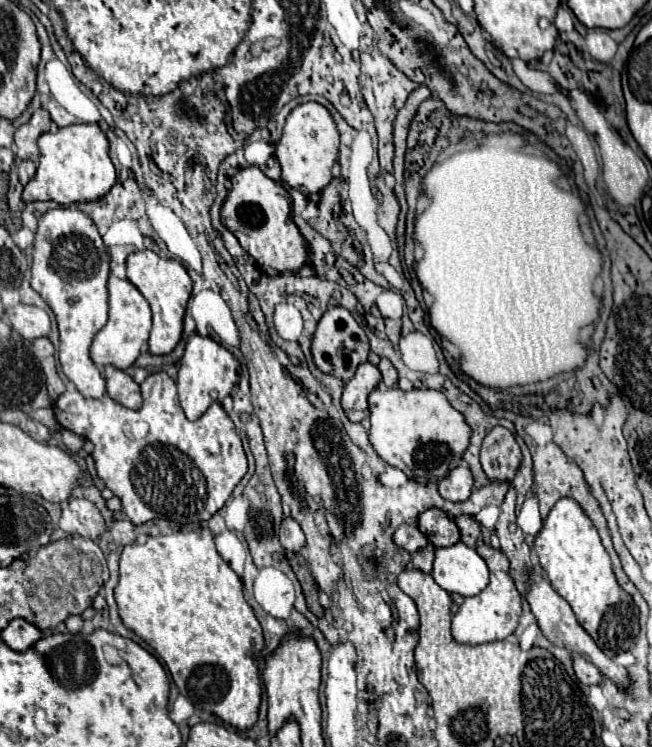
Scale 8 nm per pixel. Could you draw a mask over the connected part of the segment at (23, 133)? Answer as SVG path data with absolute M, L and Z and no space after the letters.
M37 109L33 117L15 131L15 145L17 145L17 159L39 161L39 145L37 139L47 133L51 127L49 113L45 109Z

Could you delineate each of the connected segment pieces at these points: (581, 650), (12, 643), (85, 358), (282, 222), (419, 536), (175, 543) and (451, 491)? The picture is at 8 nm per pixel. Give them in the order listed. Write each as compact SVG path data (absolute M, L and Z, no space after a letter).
M535 573L535 583L531 583L531 591L527 591L527 603L531 605L531 611L533 611L533 615L535 615L537 623L539 623L539 629L543 631L543 635L547 637L547 641L555 643L557 647L565 647L565 649L569 649L571 653L577 653L577 655L581 655L583 659L591 661L595 667L599 667L599 671L601 671L603 675L611 677L617 685L621 685L621 687L627 685L627 671L625 671L625 667L615 665L615 663L595 645L595 641L593 641L593 639L583 631L583 627L577 623L577 619L575 619L575 615L573 615L573 611L571 611L571 605L551 587L549 581L545 581L543 577L539 577L537 573Z
M13 619L3 631L1 631L1 639L13 649L13 651L27 651L27 647L31 647L33 643L37 643L41 639L41 631L25 621L25 619Z
M57 207L47 211L37 229L33 247L31 287L53 309L59 327L59 363L81 395L99 399L105 395L105 379L89 359L89 345L95 333L107 323L107 277L109 257L103 255L101 237L91 219L79 209Z
M245 167L231 177L231 189L221 207L221 221L259 265L275 271L299 271L307 263L307 247L291 215L291 197L259 167Z
M411 523L411 525L397 527L397 531L393 535L393 543L409 553L415 553L427 545L427 537L417 529L415 523Z
M197 529L149 537L143 545L123 547L119 559L119 585L115 587L121 621L135 631L167 665L181 695L187 695L197 709L221 717L231 727L245 731L257 721L261 703L261 679L255 647L263 641L261 625L243 597L243 583L235 571L217 555L213 533Z
M465 463L455 467L445 479L439 481L439 495L447 501L465 501L471 495L473 477Z

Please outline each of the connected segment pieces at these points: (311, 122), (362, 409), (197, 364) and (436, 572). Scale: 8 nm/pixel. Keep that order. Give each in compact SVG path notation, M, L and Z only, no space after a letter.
M319 103L297 105L287 115L283 135L275 149L275 155L281 163L281 179L289 187L305 195L319 193L333 179L331 169L333 163L337 161L337 151L339 151L339 133L331 113Z
M363 363L357 367L355 377L345 383L343 395L341 395L341 405L345 415L353 423L361 423L365 417L369 417L369 407L367 407L367 395L379 385L381 373L375 365Z
M197 333L189 337L185 355L179 363L179 377L177 377L179 403L189 421L199 419L209 409L211 403L219 403L225 397L229 397L231 389L237 383L237 369L239 361L233 357L233 353L215 343L211 337L201 337Z
M461 541L435 551L431 575L447 593L459 593L463 597L481 593L489 583L485 561L473 547L467 547Z

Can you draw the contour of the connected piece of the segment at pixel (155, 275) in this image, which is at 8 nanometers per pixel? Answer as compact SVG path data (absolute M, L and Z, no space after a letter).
M145 249L131 253L127 257L127 281L133 283L139 293L147 299L153 311L153 329L149 335L149 351L153 355L167 355L175 349L183 333L183 317L185 307L191 295L191 277L187 275L185 267L175 259L161 259L157 253Z

